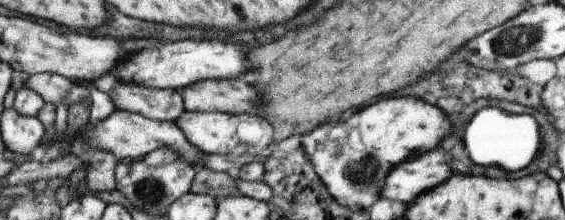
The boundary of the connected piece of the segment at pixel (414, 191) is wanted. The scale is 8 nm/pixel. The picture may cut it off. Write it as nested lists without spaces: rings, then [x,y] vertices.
[[[439,150],[399,163],[388,173],[380,199],[412,203],[420,194],[433,190],[451,176],[453,158]]]

